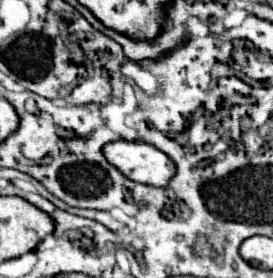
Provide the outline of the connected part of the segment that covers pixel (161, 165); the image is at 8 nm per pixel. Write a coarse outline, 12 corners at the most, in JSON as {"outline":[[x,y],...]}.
{"outline":[[142,140],[104,144],[126,178],[162,188],[172,160]]}

